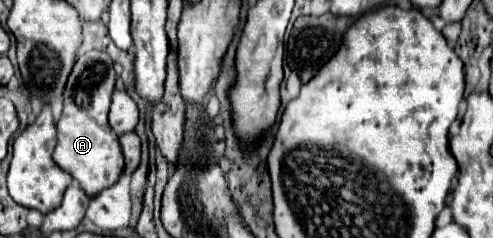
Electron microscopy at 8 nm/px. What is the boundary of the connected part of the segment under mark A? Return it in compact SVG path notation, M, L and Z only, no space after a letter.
M88 51L78 57L64 91L64 111L58 121L58 145L54 151L54 161L60 169L68 171L90 197L116 183L124 171L122 147L118 135L108 123L114 81L116 73L108 53Z

